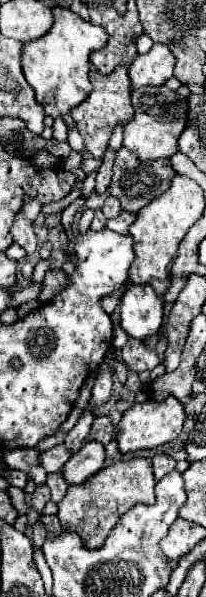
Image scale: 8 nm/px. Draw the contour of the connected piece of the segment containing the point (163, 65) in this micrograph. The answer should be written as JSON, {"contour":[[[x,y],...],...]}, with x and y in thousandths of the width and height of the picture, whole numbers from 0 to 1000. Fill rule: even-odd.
{"contour":[[[743,74],[714,90],[665,90],[626,111],[636,144],[782,144],[811,131],[840,127],[850,94],[820,77]]]}

